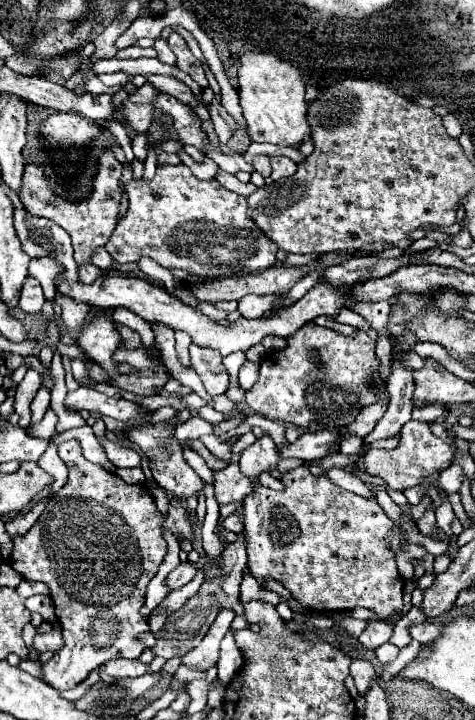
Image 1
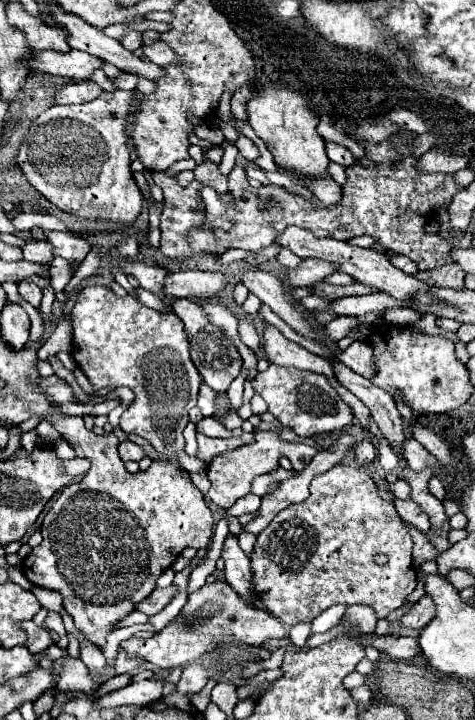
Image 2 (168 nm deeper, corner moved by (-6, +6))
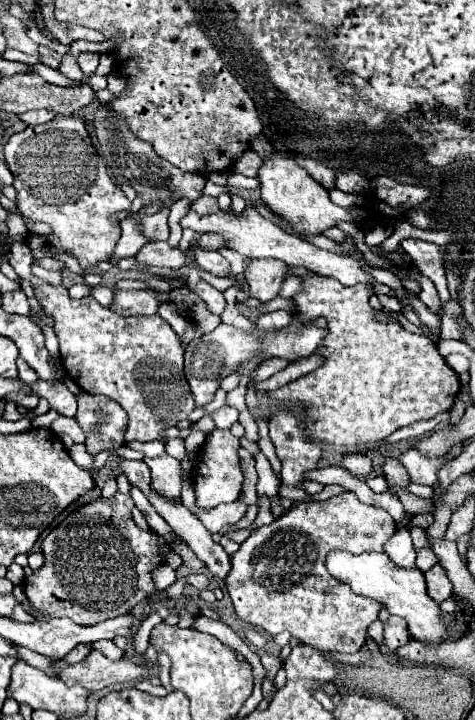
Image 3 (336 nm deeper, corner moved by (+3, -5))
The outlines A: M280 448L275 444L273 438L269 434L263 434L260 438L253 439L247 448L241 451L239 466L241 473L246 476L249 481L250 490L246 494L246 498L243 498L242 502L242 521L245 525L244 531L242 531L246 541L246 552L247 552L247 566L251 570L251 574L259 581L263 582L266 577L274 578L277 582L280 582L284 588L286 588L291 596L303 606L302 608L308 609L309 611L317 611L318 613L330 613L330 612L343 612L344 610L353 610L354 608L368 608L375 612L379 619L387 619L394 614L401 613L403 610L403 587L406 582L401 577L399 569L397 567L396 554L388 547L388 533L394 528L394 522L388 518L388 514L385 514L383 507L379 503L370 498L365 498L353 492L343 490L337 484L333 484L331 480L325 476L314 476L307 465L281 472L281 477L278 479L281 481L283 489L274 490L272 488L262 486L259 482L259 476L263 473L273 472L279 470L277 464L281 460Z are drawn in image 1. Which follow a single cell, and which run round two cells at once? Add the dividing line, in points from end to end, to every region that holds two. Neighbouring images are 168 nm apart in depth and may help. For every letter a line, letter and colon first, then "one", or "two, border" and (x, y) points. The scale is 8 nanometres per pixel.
A: one

